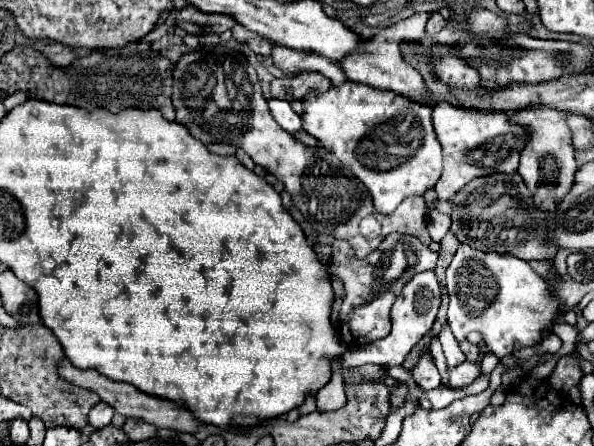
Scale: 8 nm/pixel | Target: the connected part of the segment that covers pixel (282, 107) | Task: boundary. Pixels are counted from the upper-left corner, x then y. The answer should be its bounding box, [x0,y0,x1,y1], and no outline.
[269,98,301,134]

